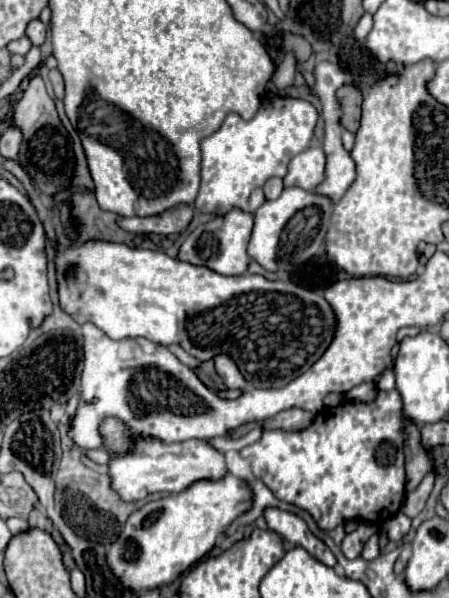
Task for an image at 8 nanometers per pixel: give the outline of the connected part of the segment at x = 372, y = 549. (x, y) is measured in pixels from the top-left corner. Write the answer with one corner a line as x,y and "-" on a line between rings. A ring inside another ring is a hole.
373,535
373,537
367,541
367,545
363,547
361,557
363,557
363,559
367,559
367,561
373,561
375,557
379,557
379,543
377,543
377,535

